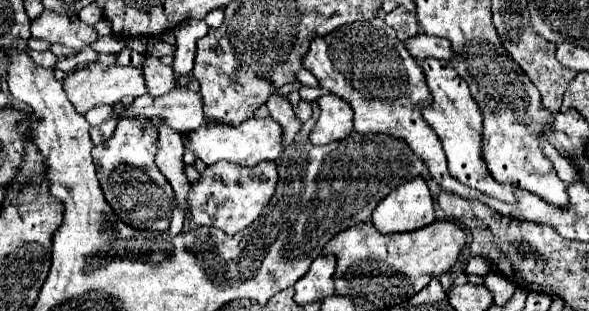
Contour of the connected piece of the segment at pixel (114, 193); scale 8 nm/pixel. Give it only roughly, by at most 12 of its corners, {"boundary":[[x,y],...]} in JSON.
{"boundary":[[122,118],[92,150],[120,220],[168,230],[172,186],[154,164],[156,128]]}

